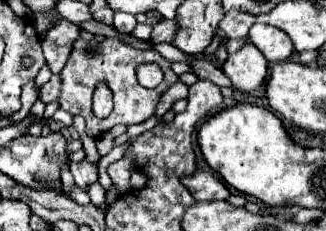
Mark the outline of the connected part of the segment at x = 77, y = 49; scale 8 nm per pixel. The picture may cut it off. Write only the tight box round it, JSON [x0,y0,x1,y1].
[58,37,178,137]

